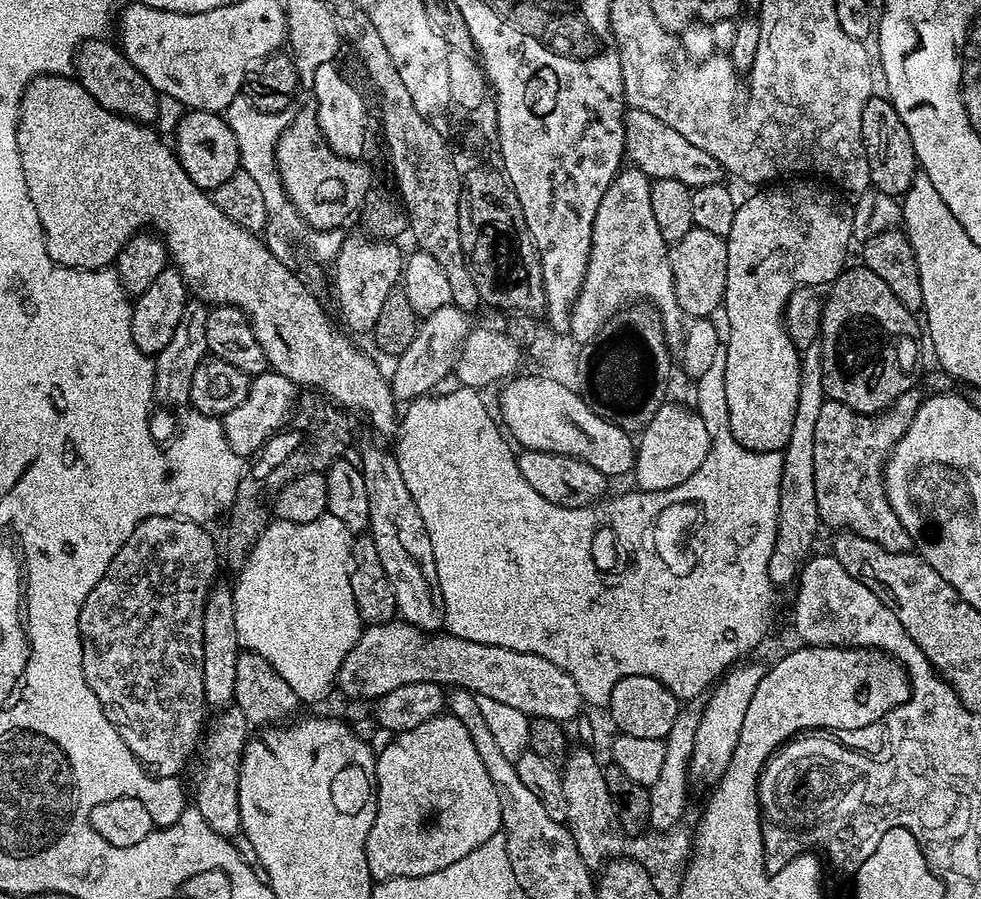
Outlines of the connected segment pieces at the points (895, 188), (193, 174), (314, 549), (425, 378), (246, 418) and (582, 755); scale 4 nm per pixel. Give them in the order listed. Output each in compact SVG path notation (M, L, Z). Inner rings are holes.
M874 94L866 102L862 110L862 142L866 150L866 162L870 162L871 187L895 198L903 197L918 174L916 151L914 142L910 142L910 130L906 130L906 122L898 118L898 110L894 110L887 95Z
M188 110L183 114L185 116L176 124L174 151L182 170L190 174L190 182L205 190L222 186L222 182L230 182L230 178L241 171L238 138L234 138L231 123L219 112Z
M325 514L305 524L273 519L238 574L240 592L238 588L234 595L234 622L238 625L241 649L266 658L305 705L327 698L346 654L350 654L362 631L350 588L351 546L346 526L333 516Z
M450 303L444 308L434 310L419 321L414 342L406 346L401 356L395 357L396 364L390 371L392 393L397 401L411 402L420 397L435 393L438 382L454 372L456 355L464 344L470 331L469 313L463 312L455 304Z
M269 370L260 376L251 377L248 393L238 402L238 407L222 417L226 442L230 442L230 450L234 450L234 454L241 458L255 457L264 447L264 443L289 423L298 404L296 392L298 393L298 386L290 382L290 378L277 372Z
M577 746L569 751L568 757L560 768L562 778L562 794L566 794L566 823L568 833L574 838L574 846L578 846L578 854L582 854L582 862L593 870L603 869L609 860L617 859L624 848L626 833L618 822L618 814L614 810L614 802L610 798L610 790L606 790L606 778L604 777L605 765L591 752L591 747Z

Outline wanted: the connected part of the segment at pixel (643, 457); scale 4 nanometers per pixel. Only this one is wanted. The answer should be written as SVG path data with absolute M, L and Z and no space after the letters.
M665 402L639 435L632 471L638 490L662 491L678 486L692 476L706 458L709 452L708 432L698 412L688 408Z

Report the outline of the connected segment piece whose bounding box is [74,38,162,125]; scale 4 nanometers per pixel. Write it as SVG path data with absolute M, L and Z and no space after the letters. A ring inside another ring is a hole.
M104 38L86 40L76 49L76 59L74 61L75 79L79 80L82 87L106 110L110 110L119 116L127 116L130 120L137 120L140 124L151 125L153 123L152 119L160 112L160 103L162 103L160 93L156 92L154 87L150 86L150 82L130 64L115 43L107 44L108 42Z

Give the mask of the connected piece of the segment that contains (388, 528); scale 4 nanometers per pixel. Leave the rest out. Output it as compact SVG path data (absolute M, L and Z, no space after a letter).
M366 444L360 450L358 467L369 496L369 535L385 574L393 587L399 619L423 632L436 634L445 627L443 598L439 590L433 547L422 516L410 497L401 467L395 455L376 444Z

